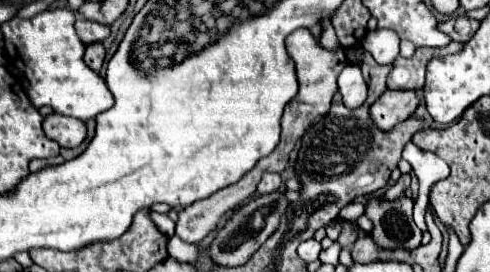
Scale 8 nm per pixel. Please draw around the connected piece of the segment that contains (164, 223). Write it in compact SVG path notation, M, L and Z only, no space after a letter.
M152 213L152 217L154 217L154 223L160 227L160 231L164 231L164 235L168 235L168 237L174 235L174 227L176 227L176 223L174 223L168 215Z

